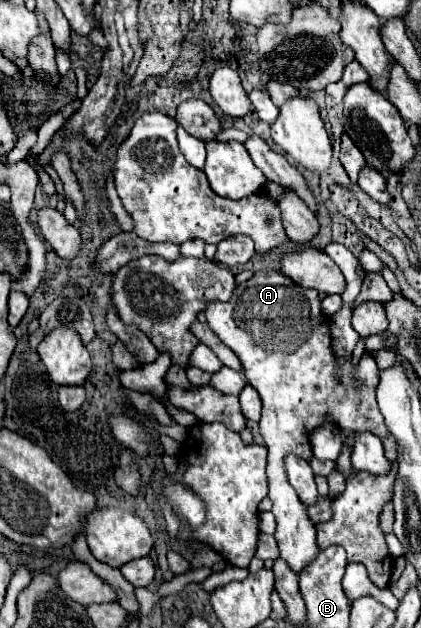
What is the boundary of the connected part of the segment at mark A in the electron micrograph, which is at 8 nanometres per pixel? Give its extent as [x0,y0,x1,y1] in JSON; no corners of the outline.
[205,270,397,574]

